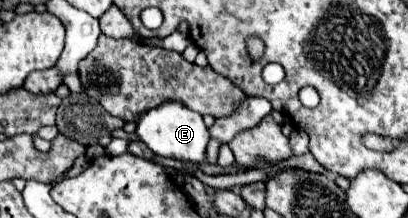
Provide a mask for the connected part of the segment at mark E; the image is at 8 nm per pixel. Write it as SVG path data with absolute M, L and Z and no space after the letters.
M163 103L157 109L147 111L137 121L137 135L139 139L161 157L179 159L179 161L193 161L193 163L207 163L207 143L211 139L203 117L195 111L189 111L181 103Z

